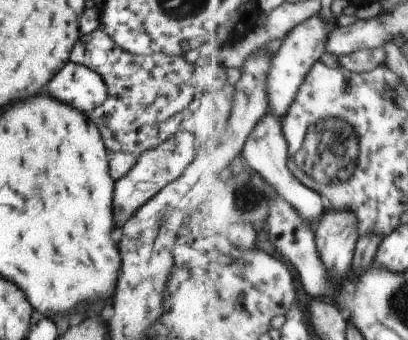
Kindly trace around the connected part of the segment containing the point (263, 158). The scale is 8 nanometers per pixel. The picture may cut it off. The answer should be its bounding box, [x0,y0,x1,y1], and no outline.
[241,111,327,225]

